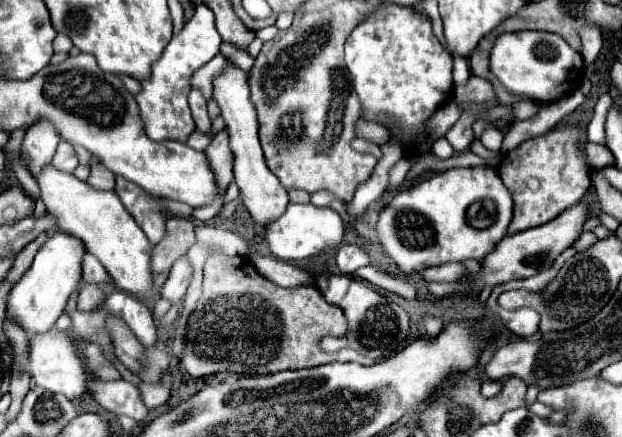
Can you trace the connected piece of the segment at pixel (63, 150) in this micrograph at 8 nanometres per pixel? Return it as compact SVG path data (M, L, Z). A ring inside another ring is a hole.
M60 141L58 149L56 149L56 155L52 159L52 165L58 169L58 171L64 171L64 173L72 173L76 167L78 167L78 157L74 153L74 147Z

